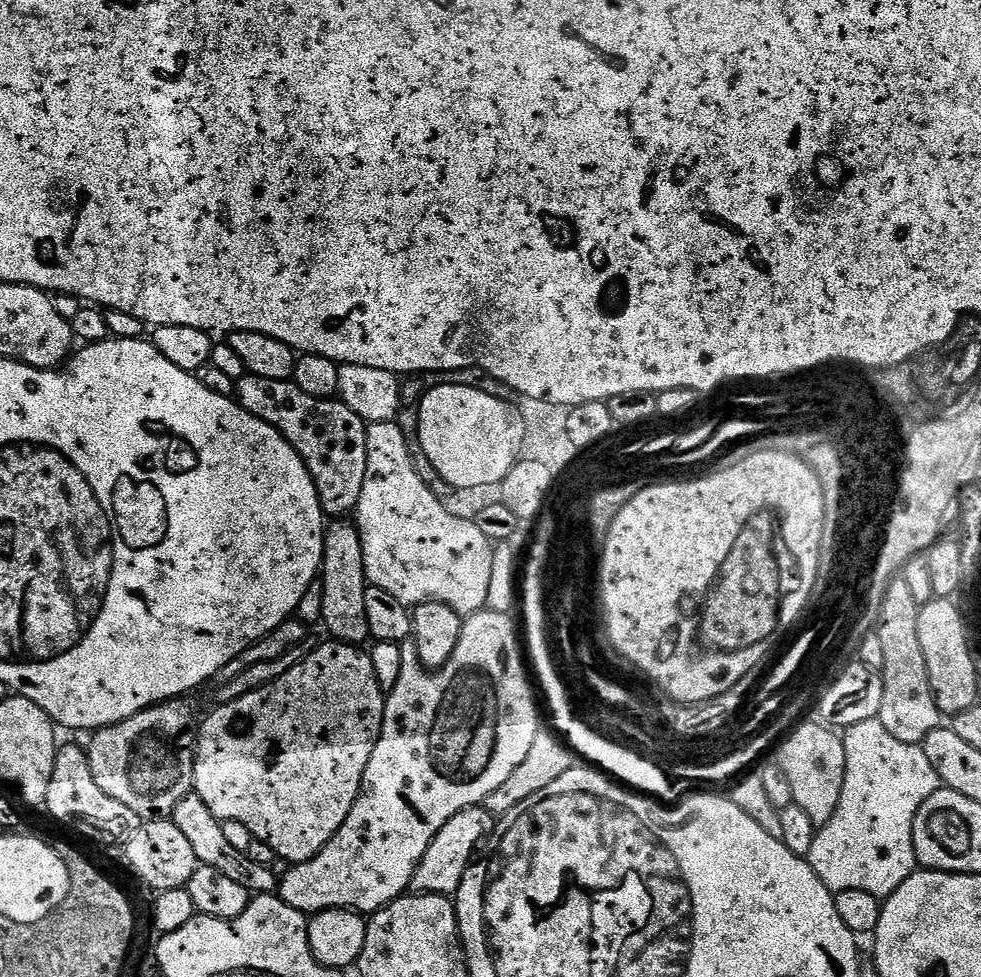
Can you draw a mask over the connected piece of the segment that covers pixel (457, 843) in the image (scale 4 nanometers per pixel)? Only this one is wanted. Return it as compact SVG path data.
M483 806L467 808L454 814L454 818L450 818L450 822L446 822L446 826L438 830L422 862L416 867L416 873L412 876L410 885L411 891L421 896L455 897L466 870L474 862L475 856L472 855L475 854L476 847L495 830L496 824L498 824L497 817Z

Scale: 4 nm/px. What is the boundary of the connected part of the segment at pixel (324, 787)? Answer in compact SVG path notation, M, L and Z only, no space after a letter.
M317 643L316 649L305 660L298 662L298 666L294 666L294 670L286 670L286 674L282 674L282 678L278 678L250 694L242 694L242 698L238 698L234 702L213 707L213 712L205 720L203 717L196 738L195 795L200 796L202 802L206 802L206 806L219 820L222 822L233 820L234 823L241 824L250 835L257 836L270 851L277 852L282 859L288 860L289 865L304 864L307 860L313 860L332 841L333 834L342 826L342 822L346 822L346 814L350 814L356 801L356 795L360 793L362 778L366 774L366 766L370 762L370 754L374 754L374 746L378 742L382 730L386 693L378 686L378 678L374 674L371 655L354 644L327 643Z

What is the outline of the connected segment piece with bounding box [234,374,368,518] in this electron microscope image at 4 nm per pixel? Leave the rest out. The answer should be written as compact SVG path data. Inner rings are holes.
M245 374L240 380L235 381L234 399L242 406L242 410L246 410L250 414L254 414L254 418L262 418L262 422L274 426L274 430L278 430L278 434L282 434L282 438L286 438L286 442L290 442L290 446L294 446L294 450L302 458L302 462L318 490L318 498L325 517L344 518L347 517L344 516L347 512L348 515L355 513L358 498L362 494L362 482L366 482L368 424L361 416L354 414L354 410L350 410L350 406L346 406L344 401L339 398L330 400L310 398L310 394L306 394L292 380L271 380L270 378L258 378L251 374Z

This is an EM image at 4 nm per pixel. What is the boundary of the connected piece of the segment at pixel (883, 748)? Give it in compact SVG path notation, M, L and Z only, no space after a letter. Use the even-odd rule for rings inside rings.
M880 719L858 722L846 729L842 736L846 750L846 774L842 786L842 798L838 810L830 822L817 831L814 846L806 857L808 865L818 874L818 878L833 892L864 890L887 898L917 871L918 861L914 850L914 818L918 810L930 798L930 794L942 787L930 758L926 758L923 747L918 744L898 742L894 734L882 726Z

